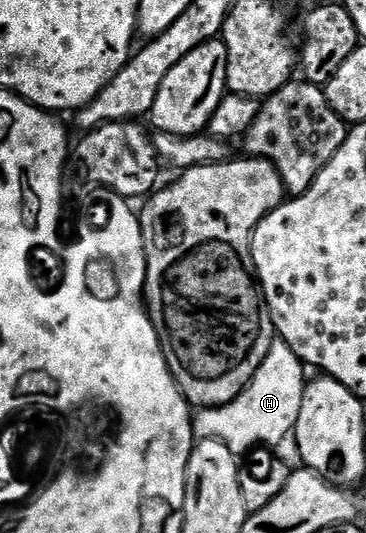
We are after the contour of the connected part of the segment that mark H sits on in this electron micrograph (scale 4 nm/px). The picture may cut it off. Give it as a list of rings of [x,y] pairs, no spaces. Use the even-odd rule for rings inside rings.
[[[279,336],[273,337],[266,360],[254,372],[248,387],[236,399],[225,406],[200,408],[192,419],[192,433],[197,439],[218,440],[230,448],[230,452],[243,456],[247,450],[265,442],[276,446],[284,437],[291,435],[296,428],[298,412],[302,412],[302,396],[306,385],[304,362]]]

